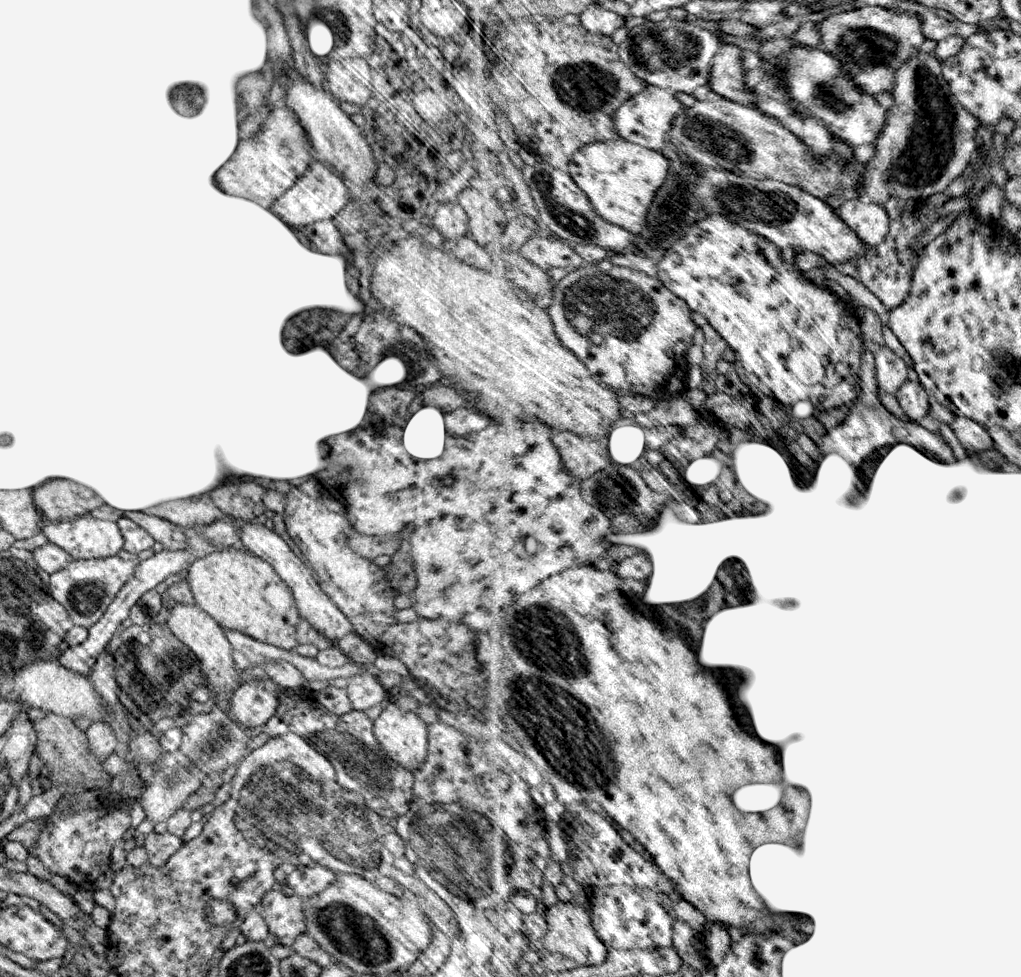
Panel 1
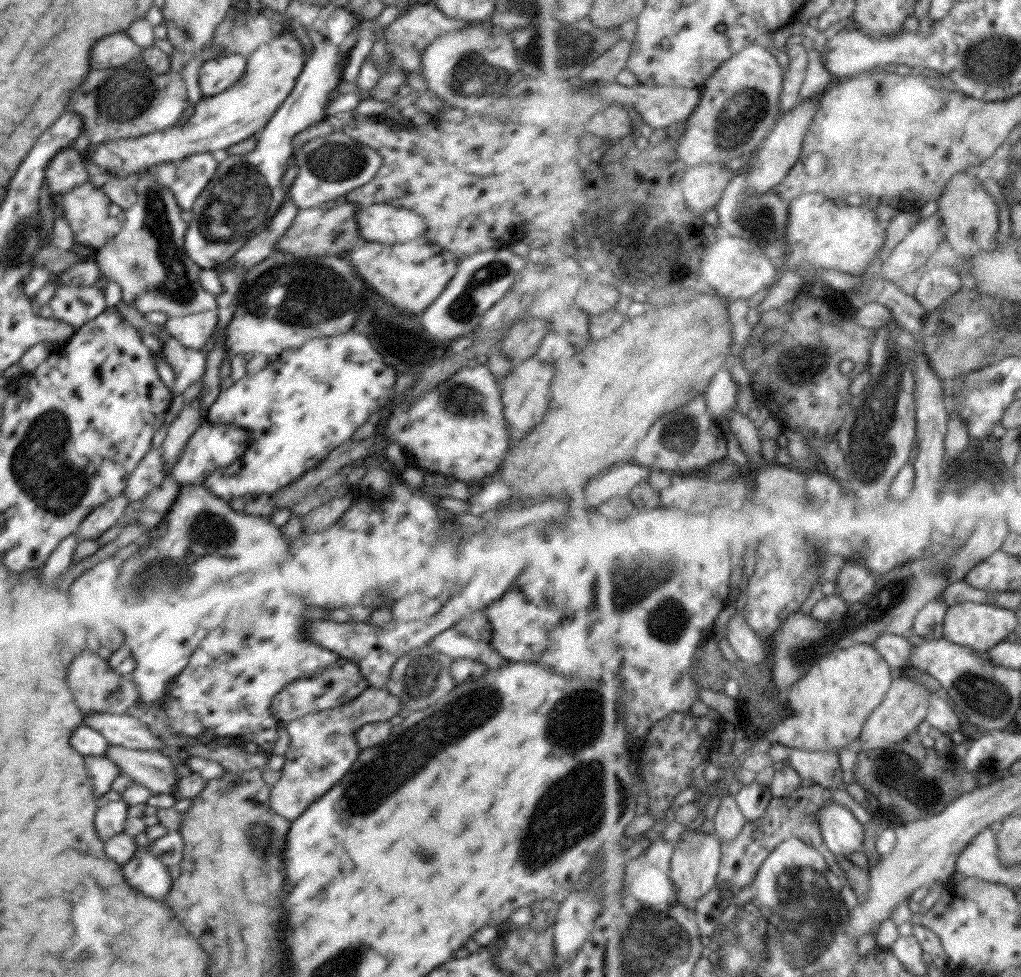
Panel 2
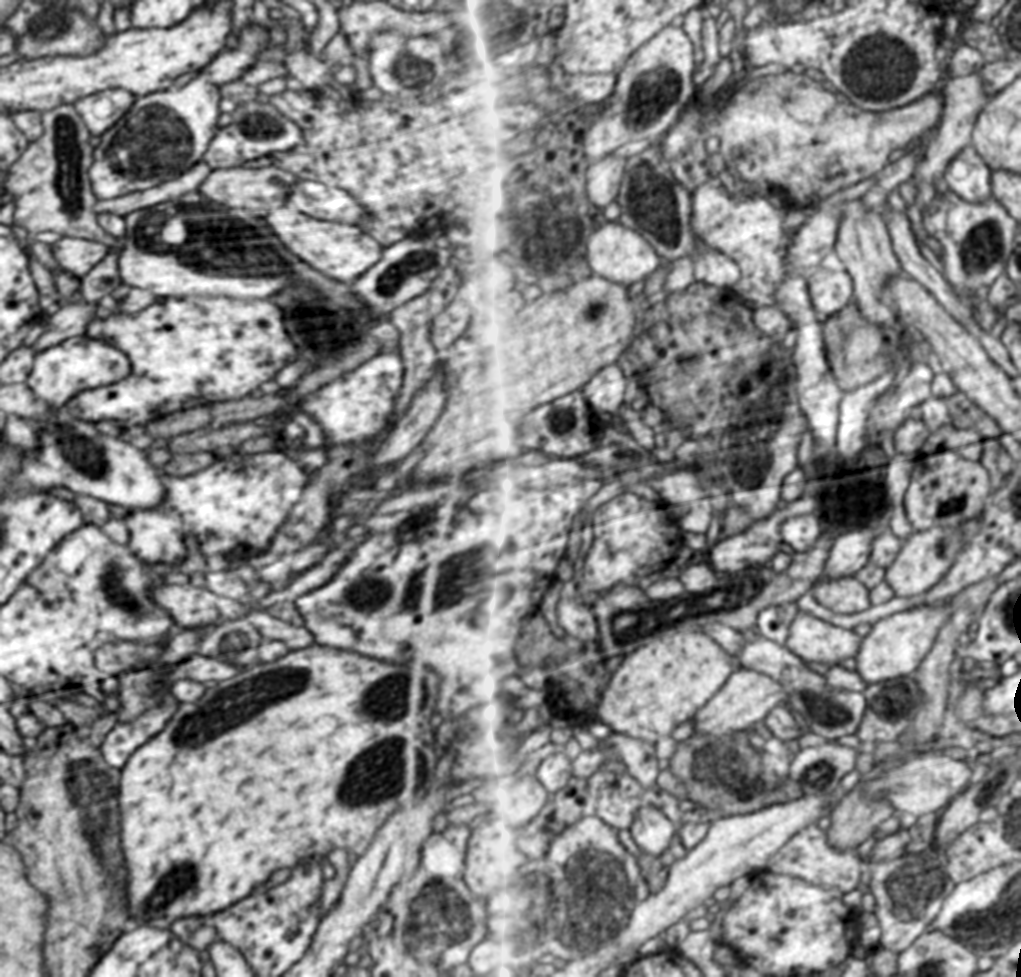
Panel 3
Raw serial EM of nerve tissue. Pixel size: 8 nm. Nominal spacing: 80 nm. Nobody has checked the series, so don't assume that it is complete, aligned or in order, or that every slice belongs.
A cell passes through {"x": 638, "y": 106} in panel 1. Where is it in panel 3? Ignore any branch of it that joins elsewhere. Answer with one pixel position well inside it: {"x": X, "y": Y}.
{"x": 316, "y": 200}

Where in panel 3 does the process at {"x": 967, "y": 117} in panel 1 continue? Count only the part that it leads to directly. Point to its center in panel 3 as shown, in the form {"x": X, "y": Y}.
{"x": 49, "y": 182}

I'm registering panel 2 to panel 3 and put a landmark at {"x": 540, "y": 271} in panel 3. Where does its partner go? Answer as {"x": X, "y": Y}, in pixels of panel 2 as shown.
{"x": 640, "y": 284}

